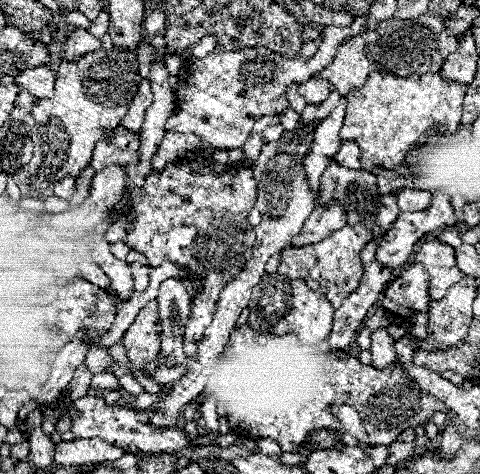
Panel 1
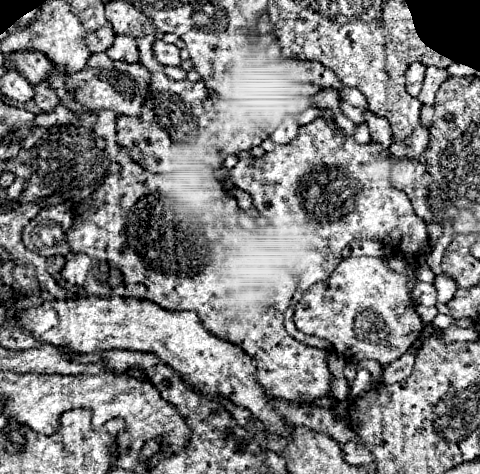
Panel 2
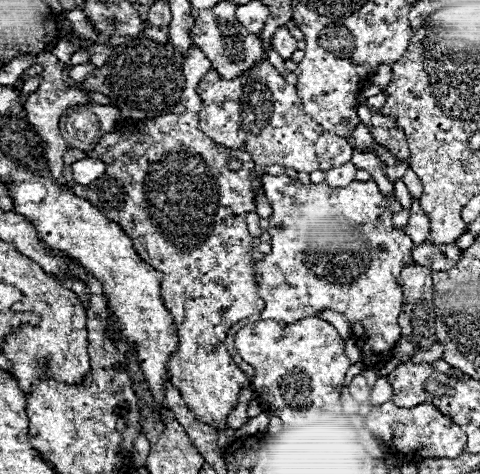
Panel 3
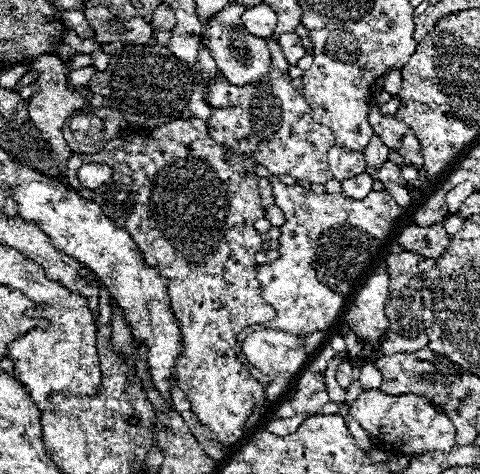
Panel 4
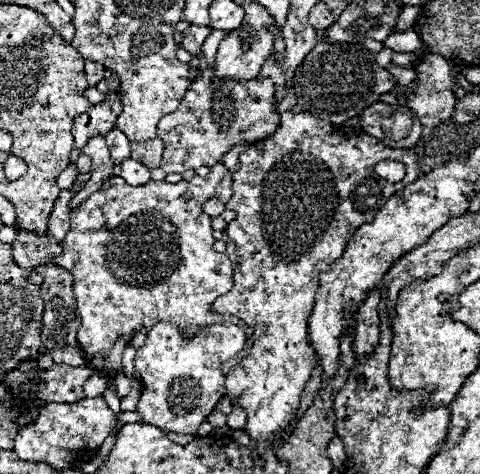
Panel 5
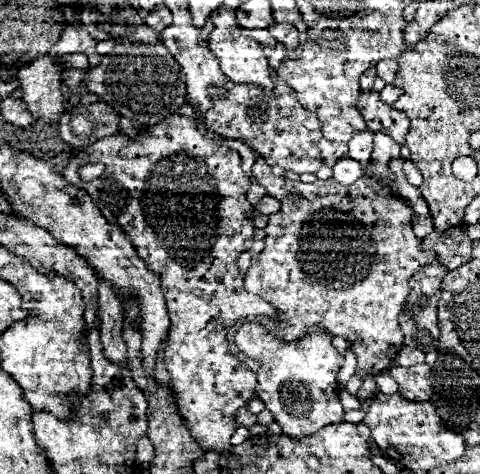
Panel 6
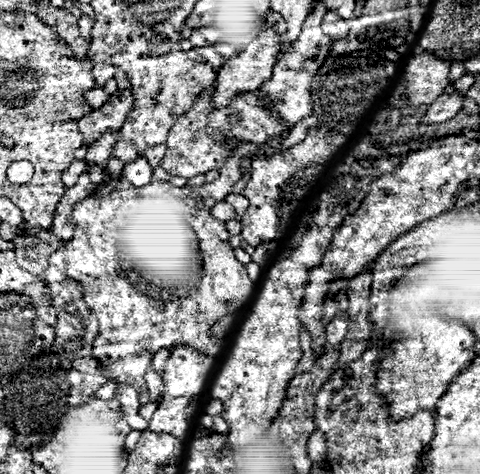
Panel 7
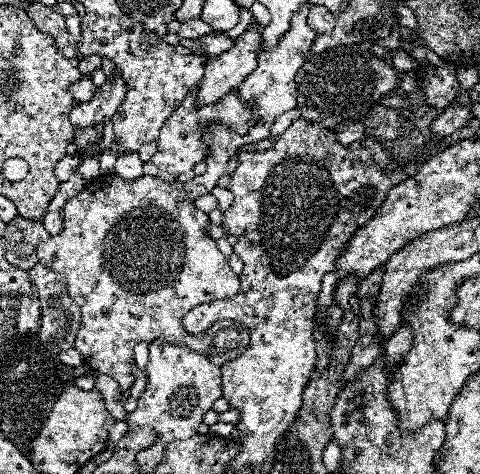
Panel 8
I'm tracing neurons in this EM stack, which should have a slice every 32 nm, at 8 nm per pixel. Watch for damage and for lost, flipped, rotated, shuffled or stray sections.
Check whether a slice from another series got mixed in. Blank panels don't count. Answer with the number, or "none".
1

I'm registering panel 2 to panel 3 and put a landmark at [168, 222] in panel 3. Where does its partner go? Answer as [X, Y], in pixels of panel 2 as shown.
[172, 265]

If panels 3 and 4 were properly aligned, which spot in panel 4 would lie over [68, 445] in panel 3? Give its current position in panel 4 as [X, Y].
[82, 456]

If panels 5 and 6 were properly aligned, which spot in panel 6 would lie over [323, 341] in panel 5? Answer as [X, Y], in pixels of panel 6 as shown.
[156, 341]

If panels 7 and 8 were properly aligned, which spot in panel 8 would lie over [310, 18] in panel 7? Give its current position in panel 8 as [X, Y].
[296, 11]

